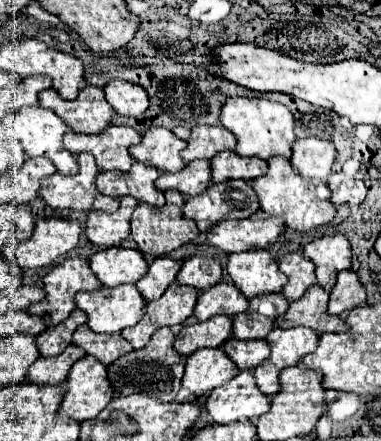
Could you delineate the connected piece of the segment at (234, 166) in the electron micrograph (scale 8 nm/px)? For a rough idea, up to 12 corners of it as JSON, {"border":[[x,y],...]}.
{"border":[[218,152],[212,182],[254,180],[266,174],[262,158]]}

